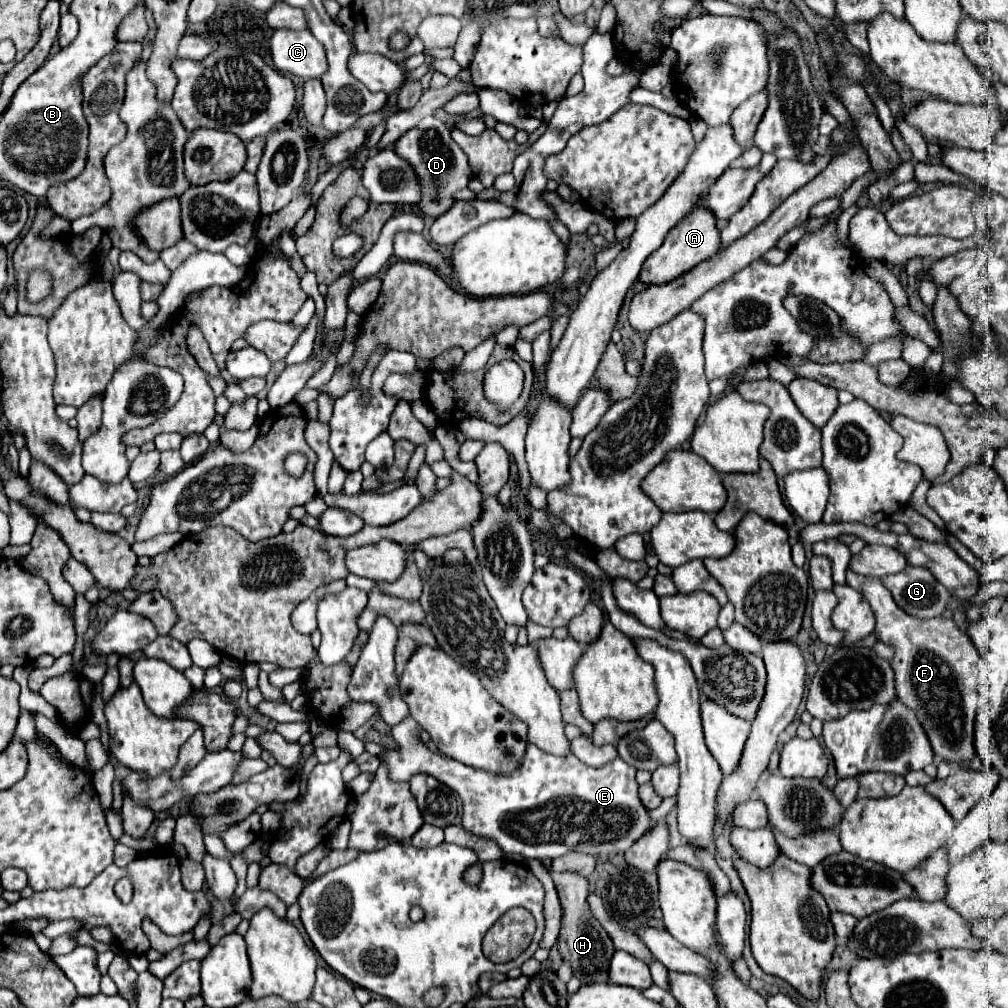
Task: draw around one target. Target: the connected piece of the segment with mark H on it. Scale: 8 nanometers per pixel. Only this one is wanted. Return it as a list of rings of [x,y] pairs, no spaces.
[[[552,872],[552,880],[556,884],[560,902],[562,902],[562,930],[558,938],[558,952],[564,962],[570,964],[572,974],[582,980],[582,984],[594,984],[602,982],[608,984],[608,970],[610,970],[610,960],[614,956],[614,944],[606,930],[600,926],[600,922],[590,914],[590,908],[586,906],[586,896],[588,896],[588,880],[584,876],[572,874],[572,872]]]

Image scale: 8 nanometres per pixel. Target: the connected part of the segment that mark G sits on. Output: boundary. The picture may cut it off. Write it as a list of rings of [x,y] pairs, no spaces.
[[[906,566],[902,572],[882,578],[882,582],[890,588],[896,604],[918,618],[942,616],[950,600],[950,592],[926,566]]]

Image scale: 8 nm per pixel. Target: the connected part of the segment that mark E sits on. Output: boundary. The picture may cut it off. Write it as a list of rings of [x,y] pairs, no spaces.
[[[412,718],[392,728],[394,748],[386,748],[380,764],[388,768],[392,782],[410,782],[416,774],[430,774],[456,790],[464,804],[462,826],[476,836],[490,838],[506,854],[522,858],[564,856],[564,846],[582,854],[606,856],[626,852],[632,842],[652,830],[650,812],[638,796],[634,766],[614,758],[602,768],[582,764],[574,754],[552,756],[538,746],[528,746],[522,766],[510,776],[486,774],[458,760],[430,752],[420,740],[420,728]]]

